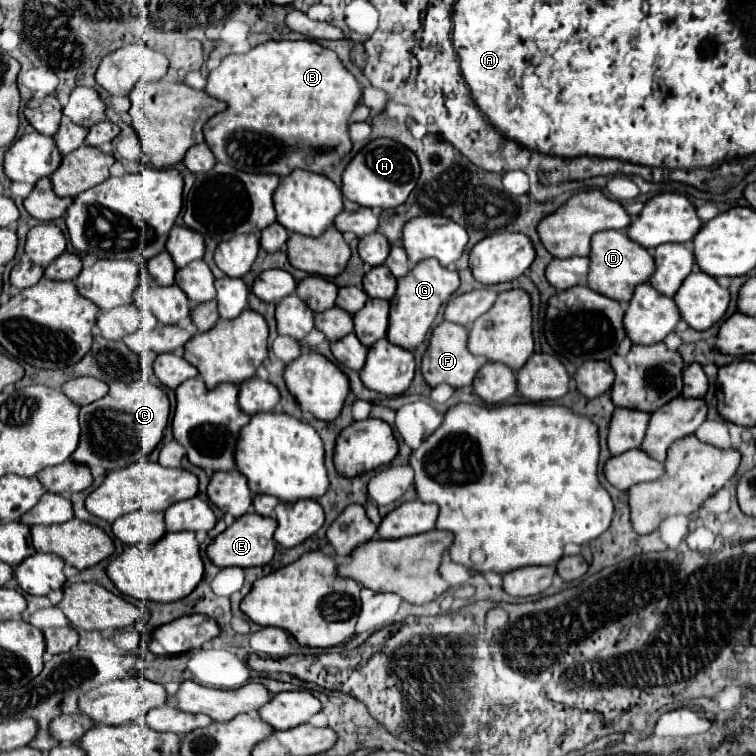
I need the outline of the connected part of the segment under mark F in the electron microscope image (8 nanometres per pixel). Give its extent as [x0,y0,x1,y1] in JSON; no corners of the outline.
[422,321,486,389]

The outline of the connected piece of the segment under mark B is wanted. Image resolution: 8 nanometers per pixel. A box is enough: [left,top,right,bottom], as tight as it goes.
[204,41,362,175]

